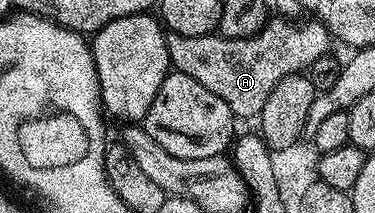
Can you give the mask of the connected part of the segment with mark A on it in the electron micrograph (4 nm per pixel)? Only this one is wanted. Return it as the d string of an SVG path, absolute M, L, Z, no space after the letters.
M271 19L253 37L186 37L168 32L172 70L189 75L189 79L197 79L197 83L213 91L213 95L221 95L236 119L258 118L265 99L281 79L290 73L309 70L315 60L329 53L333 38L327 28L314 19L308 22L308 25L301 25L290 20Z

